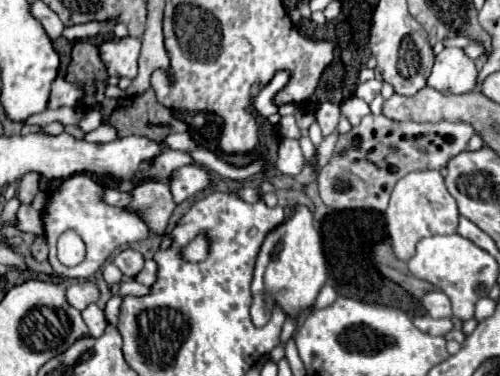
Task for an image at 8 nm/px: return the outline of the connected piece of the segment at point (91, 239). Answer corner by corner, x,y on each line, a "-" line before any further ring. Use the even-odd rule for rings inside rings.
81,174
81,182
63,182
61,188
55,194
51,194
49,204
43,210
45,236
47,236
47,246
49,246
49,262
57,274
73,274
73,276
61,276
61,278
85,280
93,276
117,248
127,246
131,242
139,242
151,234
151,230
145,226
145,222
137,214
129,214
123,208
111,208
103,204
101,194
103,194
103,188
97,182
93,182
91,176
-
69,228
73,228
87,246
85,260
73,268
63,266
57,258
57,238

